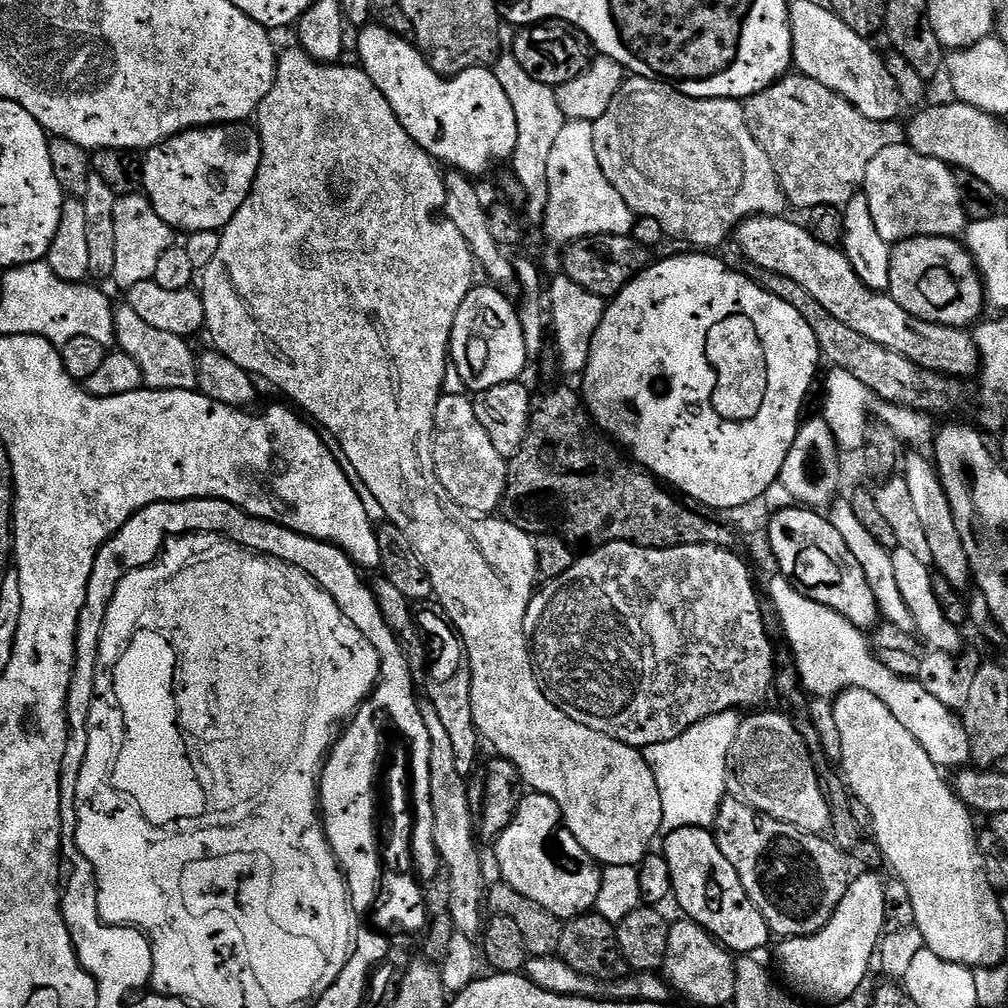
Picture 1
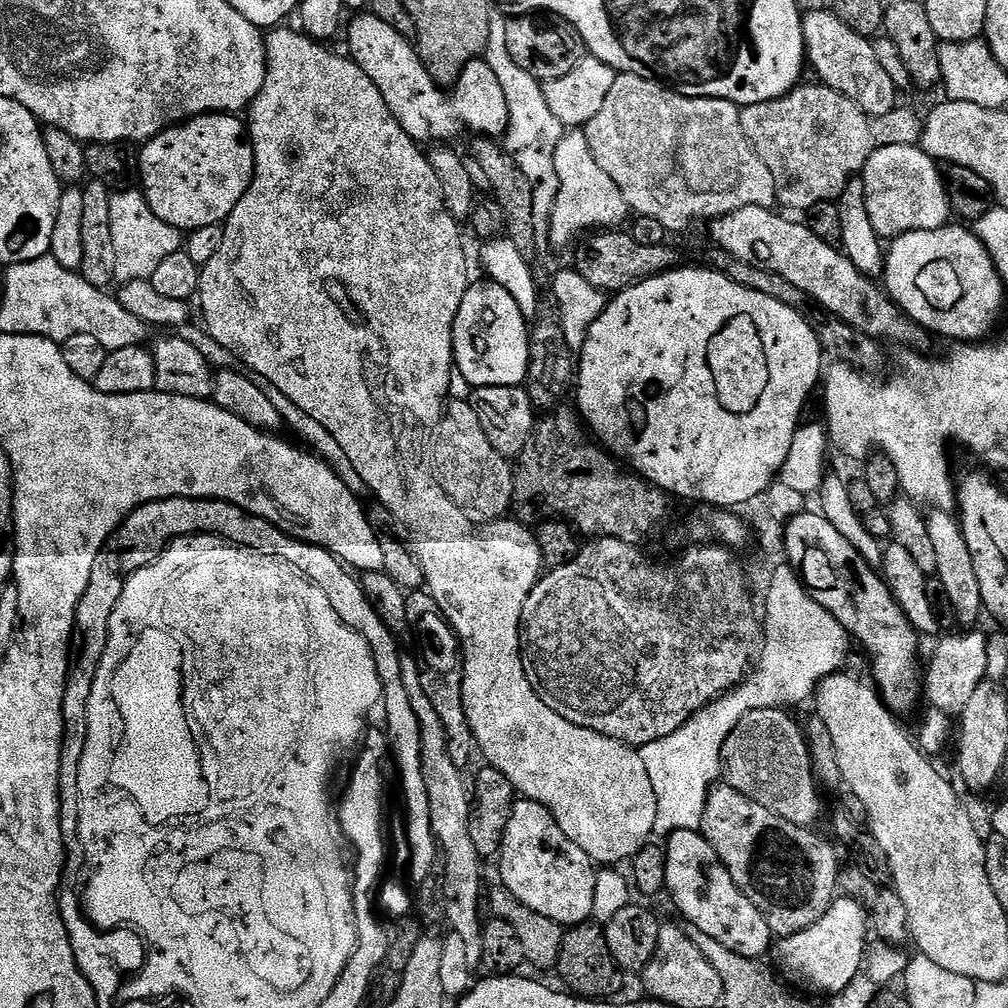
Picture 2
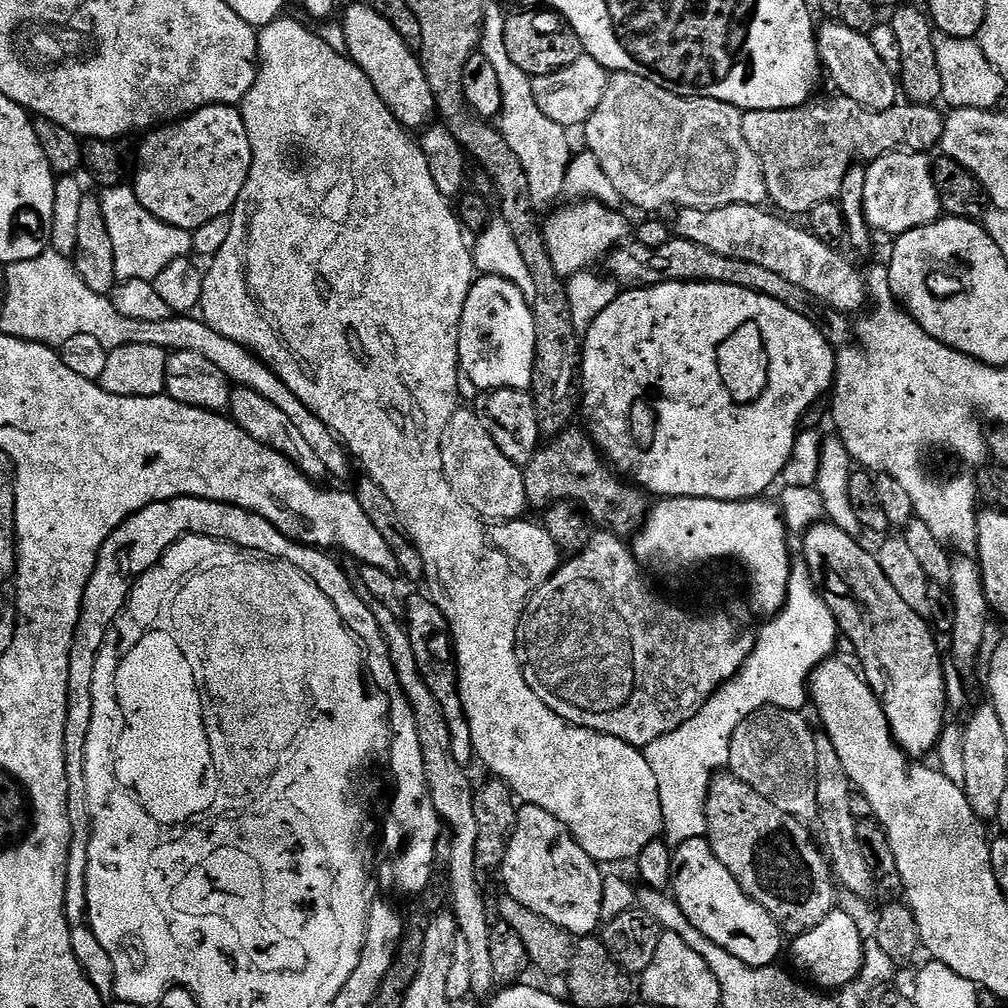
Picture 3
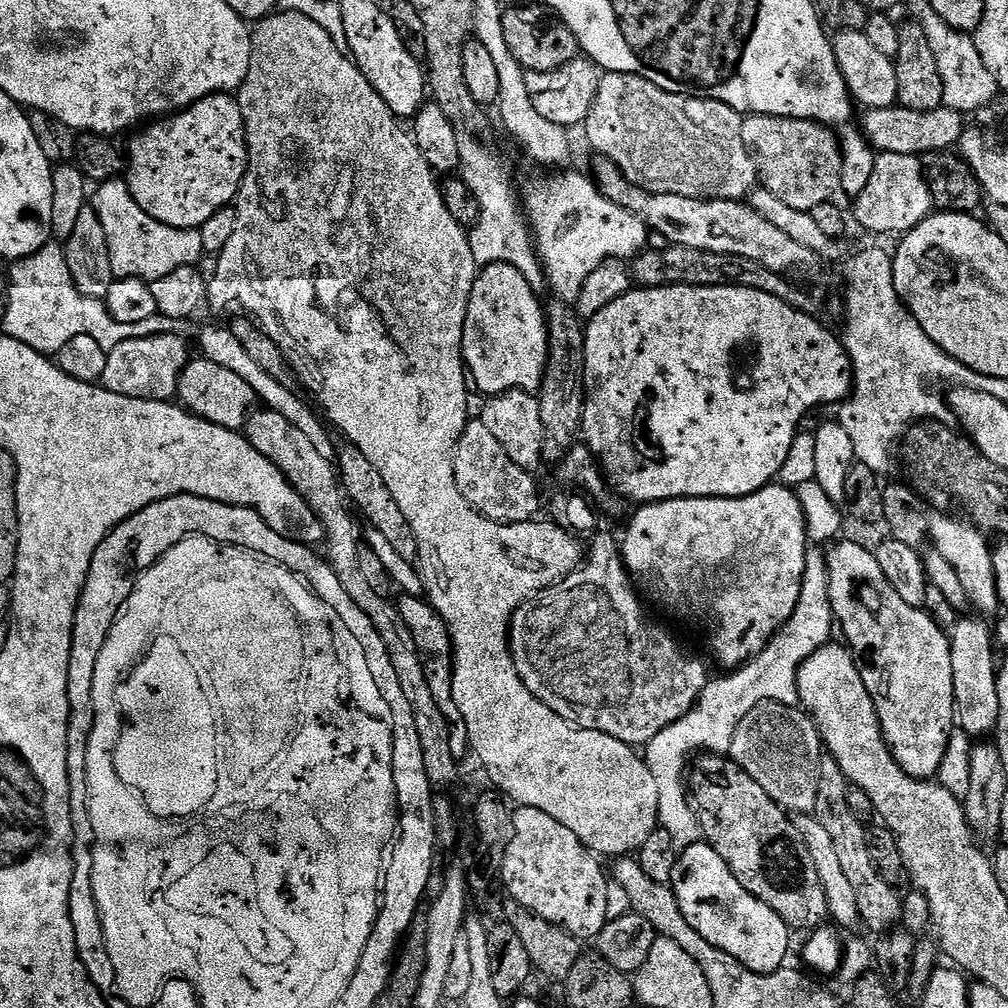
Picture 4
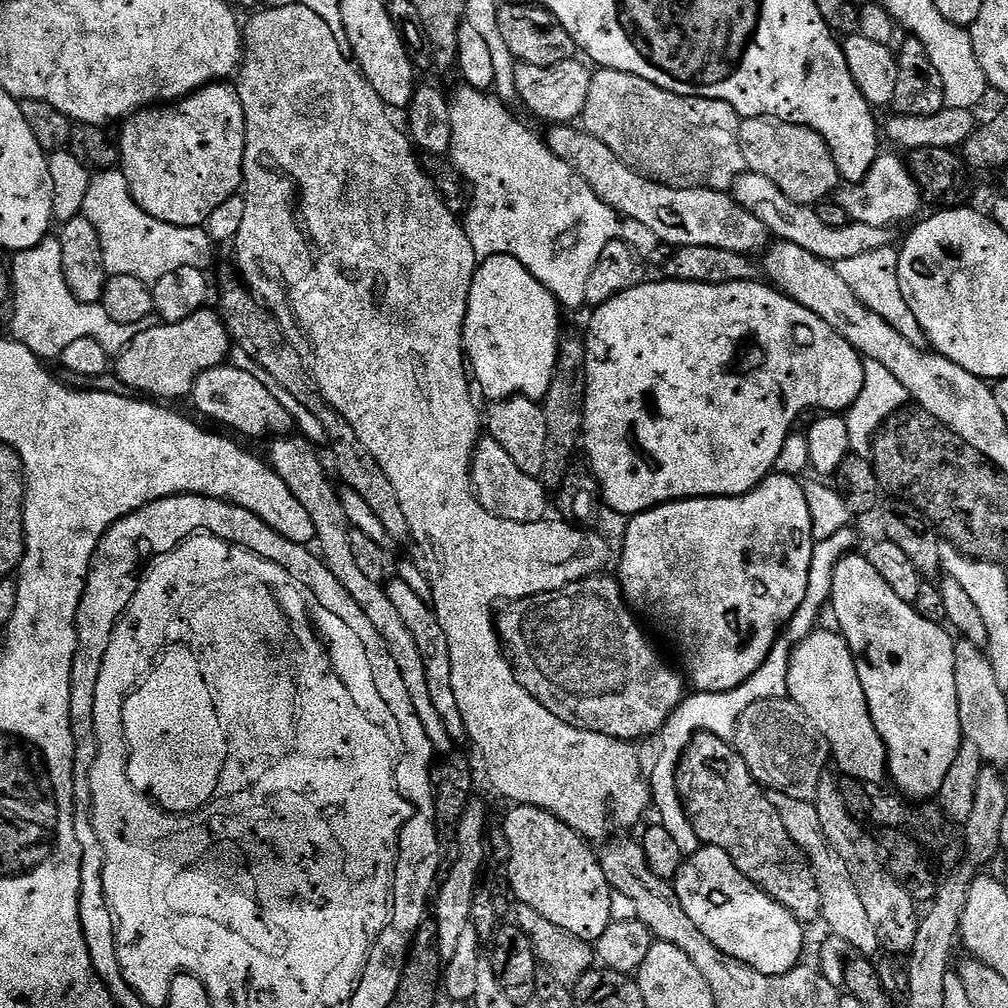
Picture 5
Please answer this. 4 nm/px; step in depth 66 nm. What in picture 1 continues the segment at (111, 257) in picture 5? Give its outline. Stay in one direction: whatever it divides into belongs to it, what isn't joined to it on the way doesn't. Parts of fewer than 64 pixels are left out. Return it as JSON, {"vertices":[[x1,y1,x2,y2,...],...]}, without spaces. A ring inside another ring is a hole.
{"vertices":[[143,194,119,197,114,206,114,270,111,279,116,280,120,290,138,286,138,282,151,280,158,262,166,250,173,247,174,230,154,210,154,206]]}

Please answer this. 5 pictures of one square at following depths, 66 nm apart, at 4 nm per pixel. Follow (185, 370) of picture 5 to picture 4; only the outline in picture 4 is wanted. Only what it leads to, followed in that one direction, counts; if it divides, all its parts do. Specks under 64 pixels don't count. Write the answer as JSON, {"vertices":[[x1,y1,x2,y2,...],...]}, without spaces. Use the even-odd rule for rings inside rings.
{"vertices":[[167,332,150,338,123,340,118,346,108,349,102,387,135,400,171,401,177,395,180,375,190,361,184,338,175,332]]}

